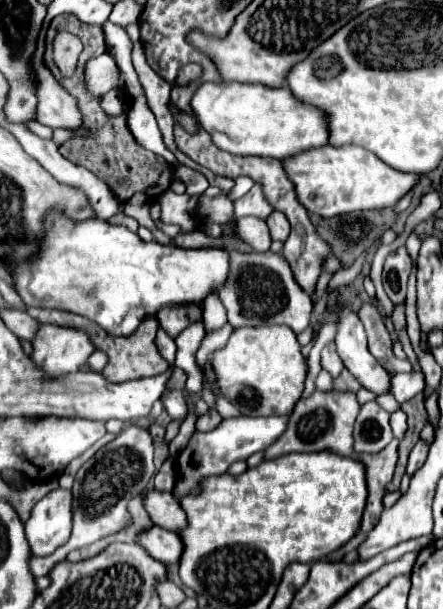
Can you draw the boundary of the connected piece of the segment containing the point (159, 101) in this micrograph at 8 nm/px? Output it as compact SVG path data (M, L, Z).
M136 43L134 45L134 51L132 51L132 63L134 63L134 69L140 77L140 83L146 91L146 97L148 97L148 105L152 109L152 113L156 115L156 121L158 121L158 127L160 127L160 133L164 137L164 143L168 149L174 151L176 159L182 163L182 165L188 165L188 167L194 167L196 169L196 161L190 161L190 157L186 157L184 153L178 153L178 147L174 145L174 135L172 135L172 125L174 125L174 117L168 109L168 101L170 101L170 85L166 85L162 81L162 77L158 77L152 67L146 63L144 59L144 51L142 51L142 43Z

